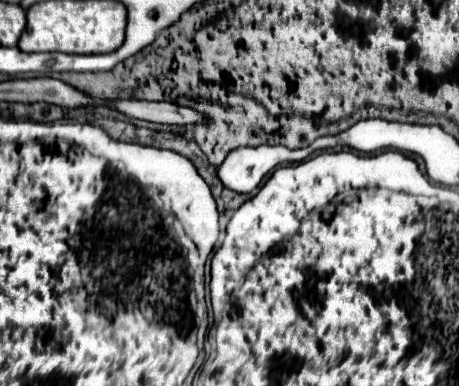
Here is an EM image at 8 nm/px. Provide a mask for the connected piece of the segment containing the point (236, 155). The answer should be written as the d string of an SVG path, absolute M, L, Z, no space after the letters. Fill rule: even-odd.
M326 136L326 138L320 138L318 142L314 142L312 146L308 146L308 148L300 148L300 150L290 150L290 148L286 148L286 146L256 146L256 148L236 148L236 150L232 150L226 158L224 158L224 162L216 168L216 174L218 174L218 178L220 178L220 182L226 186L226 188L230 188L230 190L234 190L234 192L238 192L238 194L248 194L248 192L252 192L260 182L262 182L262 178L270 172L270 170L274 170L276 166L280 166L280 164L290 164L290 162L300 162L300 160L304 160L304 158L308 158L314 150L322 150L322 148L328 148L328 146L332 146L332 136Z

